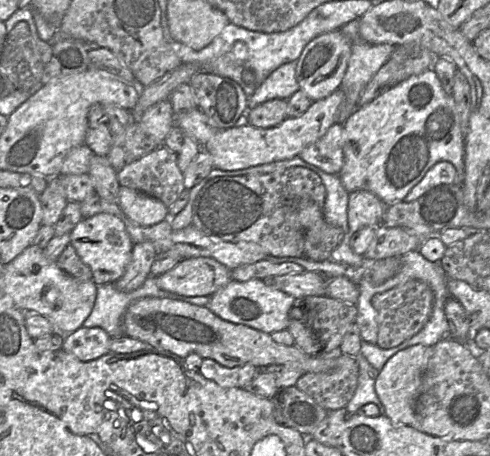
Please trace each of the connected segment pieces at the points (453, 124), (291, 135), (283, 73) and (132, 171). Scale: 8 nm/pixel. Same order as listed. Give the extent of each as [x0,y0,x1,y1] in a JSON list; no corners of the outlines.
[[338,68,464,205],[203,89,343,170],[248,61,297,110],[117,145,185,208]]

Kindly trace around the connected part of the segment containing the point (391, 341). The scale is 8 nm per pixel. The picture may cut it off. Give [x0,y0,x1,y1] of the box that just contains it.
[372,280,434,349]

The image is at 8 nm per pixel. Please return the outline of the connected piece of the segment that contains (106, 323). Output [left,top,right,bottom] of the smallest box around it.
[83,275,209,338]

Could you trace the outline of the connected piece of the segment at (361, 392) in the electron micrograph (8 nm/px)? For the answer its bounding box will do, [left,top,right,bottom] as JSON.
[346,353,384,414]

